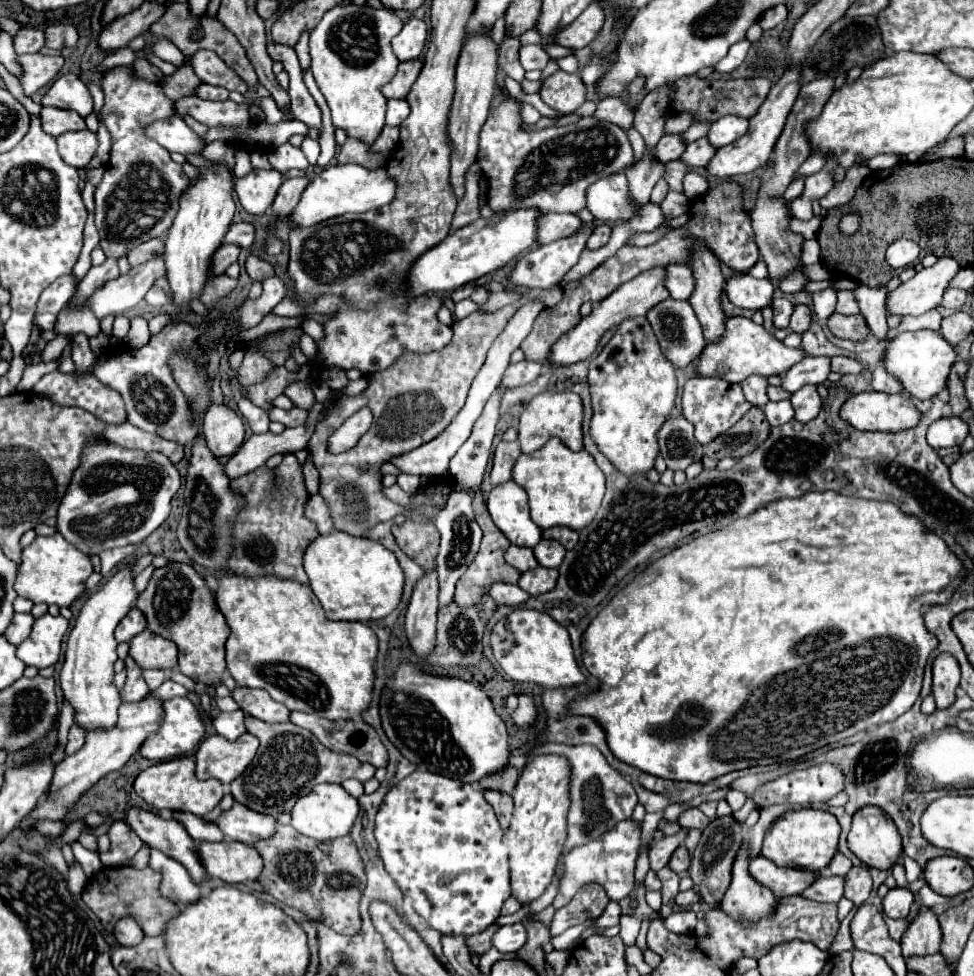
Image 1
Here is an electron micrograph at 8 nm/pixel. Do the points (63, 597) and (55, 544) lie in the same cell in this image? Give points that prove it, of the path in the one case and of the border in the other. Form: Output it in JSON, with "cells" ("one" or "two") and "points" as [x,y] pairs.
{"cells":"one","points":[[64,596],[59,567]]}

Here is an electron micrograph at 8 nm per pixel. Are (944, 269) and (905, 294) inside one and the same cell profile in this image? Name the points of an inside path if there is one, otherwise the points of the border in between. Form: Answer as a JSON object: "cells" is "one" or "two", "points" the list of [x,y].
{"cells":"one","points":[[924,283]]}

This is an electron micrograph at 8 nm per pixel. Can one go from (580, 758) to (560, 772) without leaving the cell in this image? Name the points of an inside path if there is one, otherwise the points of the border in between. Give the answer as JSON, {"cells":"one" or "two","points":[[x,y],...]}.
{"cells":"two","points":[[530,758],[541,754],[558,754],[566,756],[570,760],[572,766],[572,782],[570,785],[571,805],[567,816],[568,830],[563,852]]}

